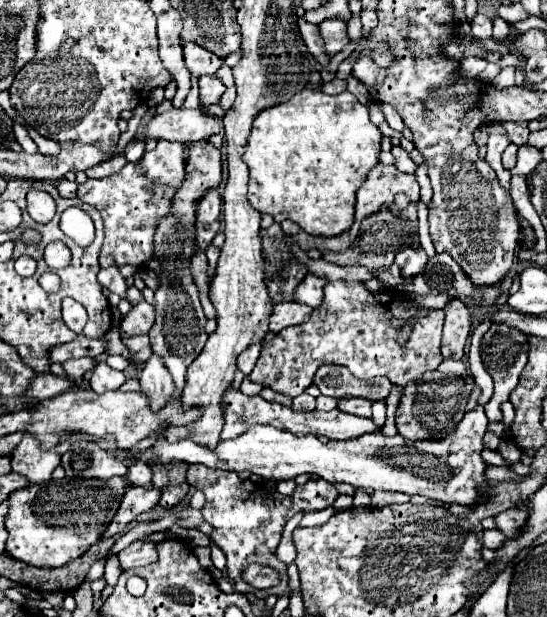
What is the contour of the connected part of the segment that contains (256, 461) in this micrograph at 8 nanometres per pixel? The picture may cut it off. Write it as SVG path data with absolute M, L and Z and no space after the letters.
M476 406L466 412L462 422L456 426L456 432L446 436L446 440L426 440L426 442L410 442L396 434L394 438L386 438L384 434L366 434L352 440L328 440L322 442L314 434L296 436L286 430L276 430L274 426L250 426L244 434L232 440L220 440L214 450L184 438L178 442L168 442L164 434L160 434L148 450L132 452L118 446L112 434L98 438L86 432L70 432L66 434L70 440L90 440L96 442L102 450L112 452L116 456L130 456L130 460L142 460L152 464L160 460L162 464L182 460L188 464L206 464L210 468L222 468L232 472L248 470L266 480L290 480L298 474L312 474L324 478L328 482L346 482L354 488L364 490L388 490L388 492L404 492L408 496L420 494L442 502L458 502L458 504L476 504L482 498L476 492L476 486L486 480L482 460L482 438L488 428L488 418L484 414L484 406Z

